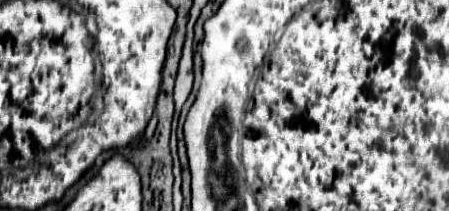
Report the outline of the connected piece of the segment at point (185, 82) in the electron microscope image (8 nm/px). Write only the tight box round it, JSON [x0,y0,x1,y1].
[175,29,193,121]

